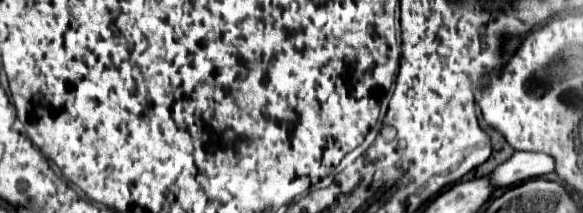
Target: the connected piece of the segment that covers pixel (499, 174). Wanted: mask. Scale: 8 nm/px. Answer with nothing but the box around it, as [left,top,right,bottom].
[487,151,555,187]

